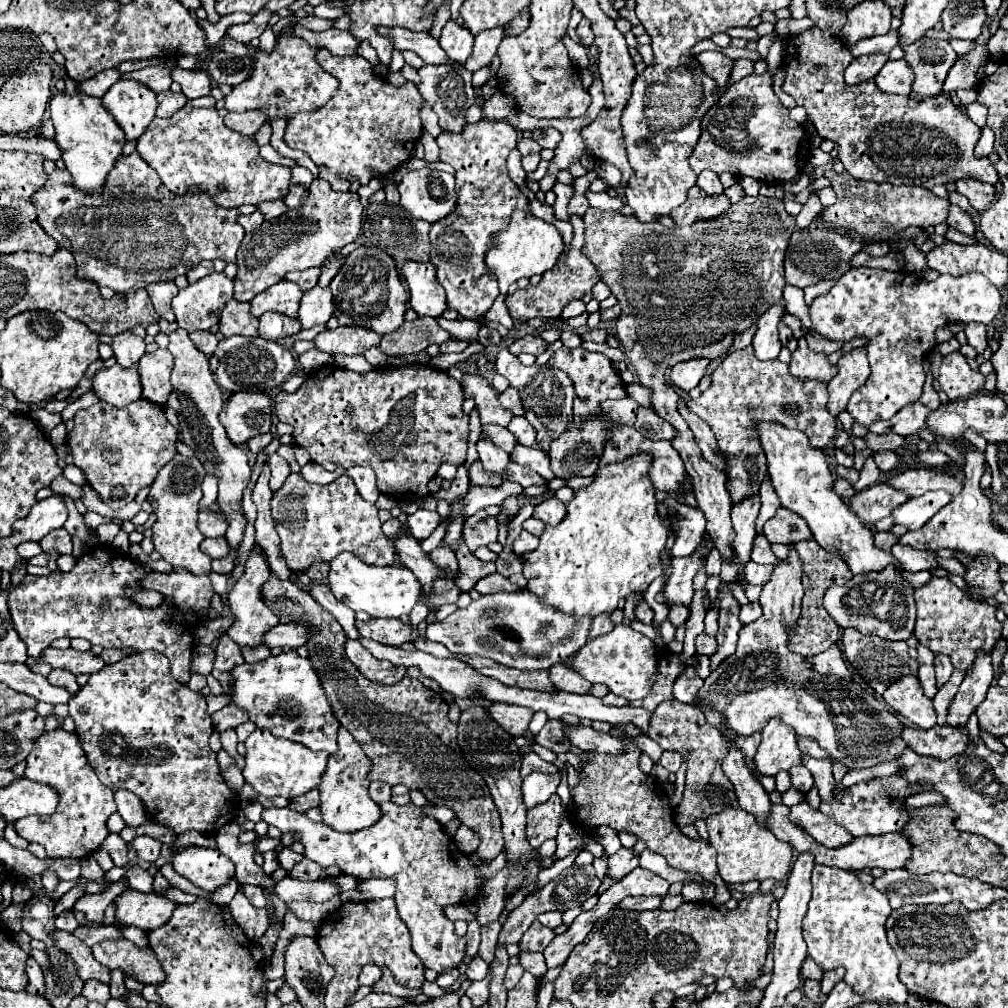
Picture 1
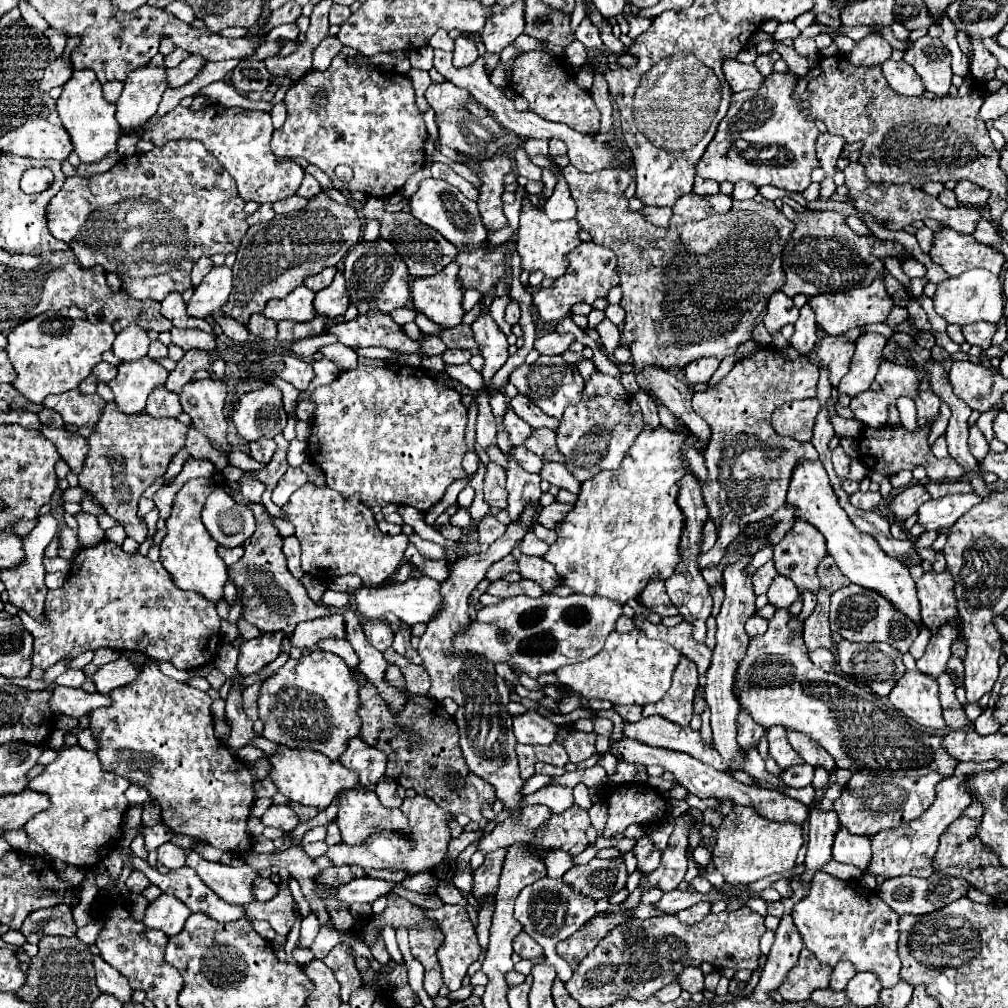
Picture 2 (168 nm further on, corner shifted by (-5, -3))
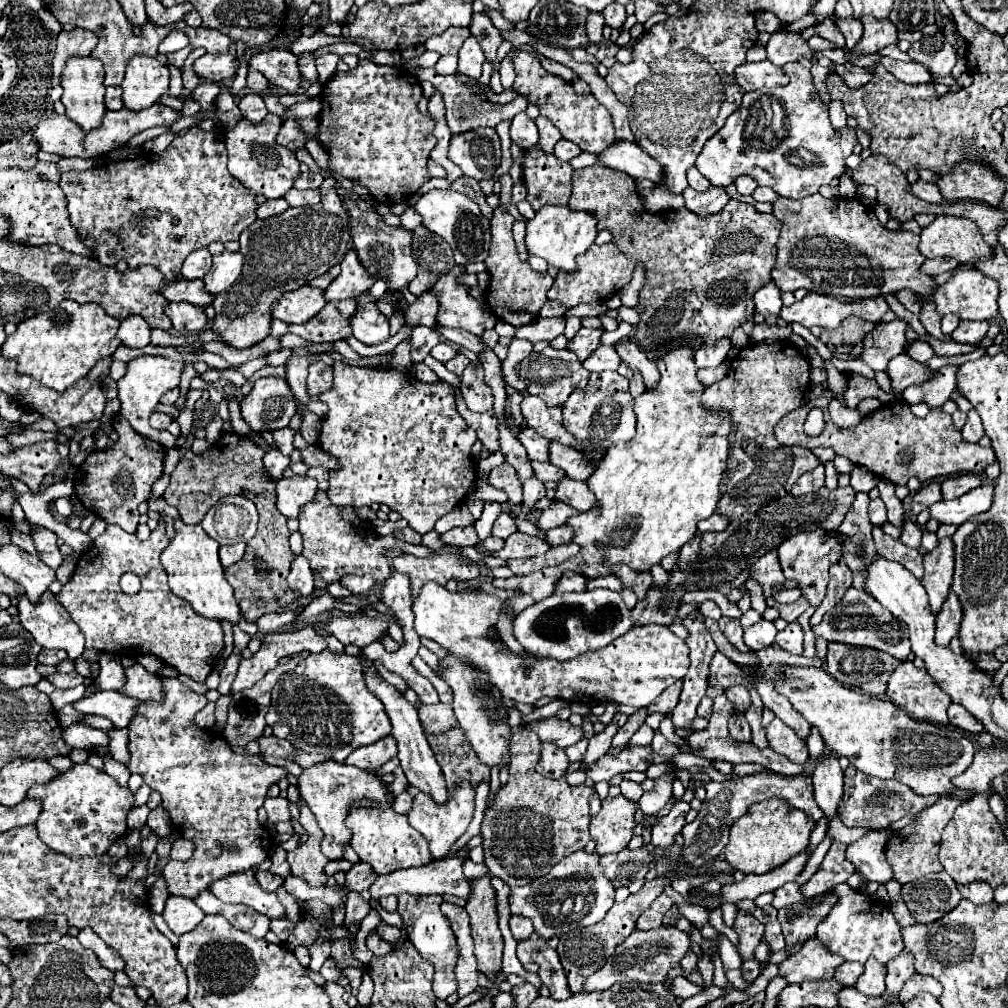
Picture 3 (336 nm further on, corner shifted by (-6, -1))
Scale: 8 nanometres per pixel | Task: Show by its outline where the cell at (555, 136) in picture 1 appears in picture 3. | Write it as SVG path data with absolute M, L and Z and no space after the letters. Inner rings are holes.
M559 140L557 146L555 146L555 156L557 156L559 160L569 162L571 158L575 158L575 156L579 156L579 154L581 154L581 148L575 146L575 144L569 142L569 140Z

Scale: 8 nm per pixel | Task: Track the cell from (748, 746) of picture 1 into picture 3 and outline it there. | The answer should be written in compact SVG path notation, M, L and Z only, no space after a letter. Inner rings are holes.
M741 684L729 686L729 688L725 690L725 694L727 694L727 698L733 702L733 706L735 706L737 712L745 712L745 710L751 706L749 690L747 690L745 686L741 686Z

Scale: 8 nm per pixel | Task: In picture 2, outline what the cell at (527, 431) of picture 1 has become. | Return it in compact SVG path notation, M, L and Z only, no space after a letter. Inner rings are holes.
M536 428L536 430L532 430L532 436L526 440L524 446L526 446L530 452L534 452L536 456L540 456L542 460L562 462L562 454L558 452L556 432L554 432L554 430L546 430L546 428Z

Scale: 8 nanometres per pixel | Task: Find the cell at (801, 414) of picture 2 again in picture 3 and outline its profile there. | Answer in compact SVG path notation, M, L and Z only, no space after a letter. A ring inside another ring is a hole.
M823 390L817 398L809 400L807 406L793 410L787 414L777 426L775 436L779 442L787 446L801 446L801 448L815 448L825 446L833 448L835 454L845 456L853 464L865 466L873 474L883 480L893 482L895 486L905 486L911 476L919 478L921 482L929 482L941 476L951 476L957 472L975 472L981 474L985 466L995 462L995 452L989 448L981 448L979 444L969 444L961 438L961 432L951 424L951 414L941 412L941 408L933 408L925 418L917 418L911 414L909 404L903 400L887 402L875 412L867 414L857 426L853 428L837 428L831 418L827 418L825 430L817 438L809 438L803 432L803 422L811 408L823 408L827 412L829 402L835 398L831 390Z

